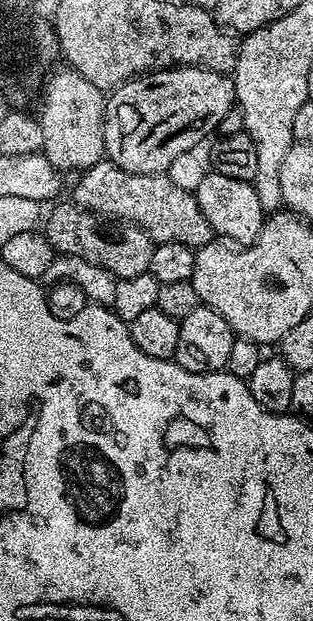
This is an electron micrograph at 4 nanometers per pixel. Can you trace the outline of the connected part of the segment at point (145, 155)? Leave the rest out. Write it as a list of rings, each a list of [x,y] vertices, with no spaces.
[[[191,65],[172,69],[157,69],[155,73],[143,73],[122,82],[109,94],[104,115],[104,147],[106,157],[129,173],[166,173],[173,161],[178,161],[189,149],[202,141],[205,133],[214,133],[220,119],[235,108],[233,76],[208,71]]]

